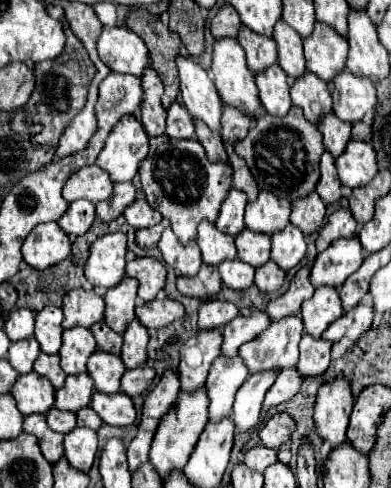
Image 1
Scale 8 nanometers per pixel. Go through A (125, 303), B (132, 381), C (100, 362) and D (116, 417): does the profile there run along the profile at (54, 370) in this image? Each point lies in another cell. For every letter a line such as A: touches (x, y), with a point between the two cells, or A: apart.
A: apart
B: apart
C: apart
D: apart

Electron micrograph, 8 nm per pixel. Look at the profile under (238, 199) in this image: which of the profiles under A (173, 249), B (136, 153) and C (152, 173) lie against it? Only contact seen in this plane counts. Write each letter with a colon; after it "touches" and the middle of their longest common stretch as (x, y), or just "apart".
A: apart
B: apart
C: touches (222, 203)

